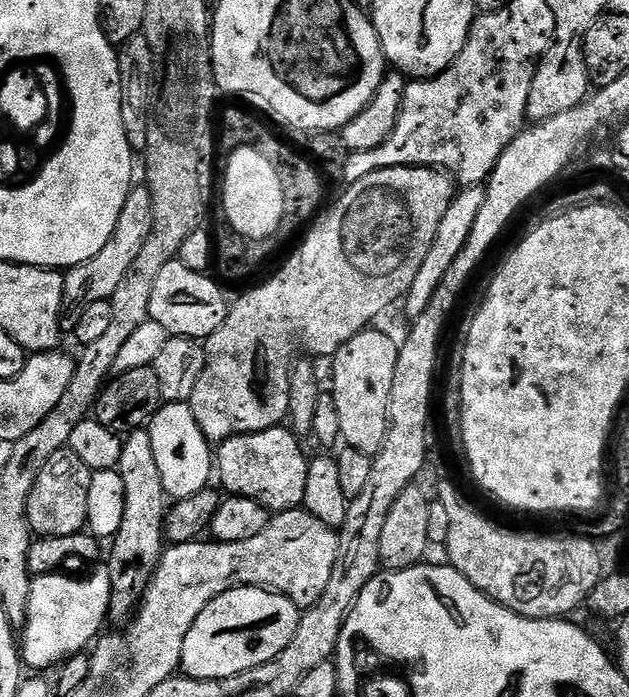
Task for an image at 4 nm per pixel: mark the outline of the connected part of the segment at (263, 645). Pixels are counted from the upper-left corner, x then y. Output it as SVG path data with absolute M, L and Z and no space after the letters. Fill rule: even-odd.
M232 588L210 601L198 614L194 626L190 626L180 659L183 675L196 680L217 680L242 674L242 670L254 670L254 666L262 666L286 650L290 638L294 638L297 619L294 602L280 592Z

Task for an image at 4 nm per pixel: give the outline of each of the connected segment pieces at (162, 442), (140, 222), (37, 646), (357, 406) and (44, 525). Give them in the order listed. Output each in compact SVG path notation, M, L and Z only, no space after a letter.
M165 403L153 414L147 425L154 446L154 458L158 461L158 471L162 474L162 486L169 497L184 500L205 491L208 479L214 476L214 448L202 434L187 403Z
M133 186L126 198L126 206L122 206L122 217L118 226L114 226L114 234L110 234L110 242L106 242L106 246L102 246L90 262L82 262L64 272L64 312L69 321L75 322L80 317L80 311L90 302L111 300L122 278L126 278L134 266L142 246L146 246L146 238L150 238L154 222L154 206L146 186Z
M100 566L89 580L60 575L37 576L32 581L28 617L22 629L22 660L32 670L44 670L40 668L48 668L51 664L59 666L69 656L83 653L101 635L100 627L104 620L109 619L110 578L107 567Z
M360 332L350 342L343 344L331 357L332 388L330 394L334 398L334 406L338 406L338 422L343 443L354 450L362 450L368 456L375 456L376 451L384 444L388 433L388 403L390 402L390 386L394 386L394 366L398 366L400 353L397 341L392 341L384 332Z
M67 446L55 452L46 462L44 472L38 474L34 490L30 490L30 502L26 506L28 525L37 537L69 536L85 531L90 506L90 482L92 472Z

